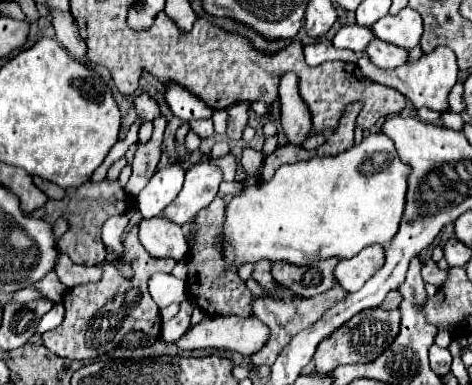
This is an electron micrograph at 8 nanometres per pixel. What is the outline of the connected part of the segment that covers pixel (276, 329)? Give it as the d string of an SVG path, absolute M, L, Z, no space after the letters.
M259 260L255 266L253 266L253 280L257 280L257 284L267 292L267 296L259 296L259 298L253 298L251 302L251 310L253 310L253 316L257 316L267 328L269 328L269 340L265 342L265 346L261 348L261 352L255 352L249 356L251 364L253 366L259 366L259 364L265 364L265 366L273 366L273 362L277 360L279 352L283 350L283 346L293 338L293 334L313 326L317 320L321 320L321 316L331 308L335 306L337 302L343 302L349 292L345 292L339 284L333 286L331 290L319 294L319 296L311 296L311 298L305 298L305 296L299 296L295 292L291 292L287 286L283 284L277 284L271 276L271 262L269 260Z

